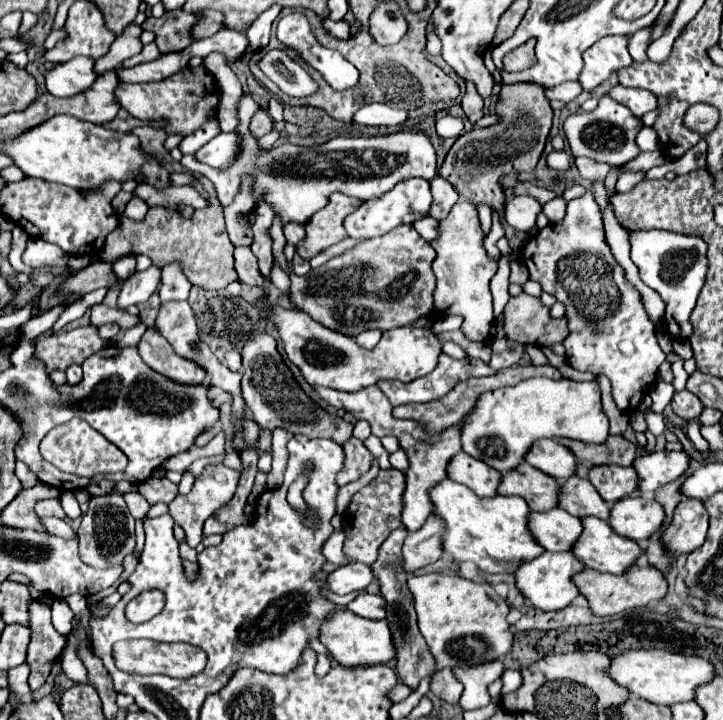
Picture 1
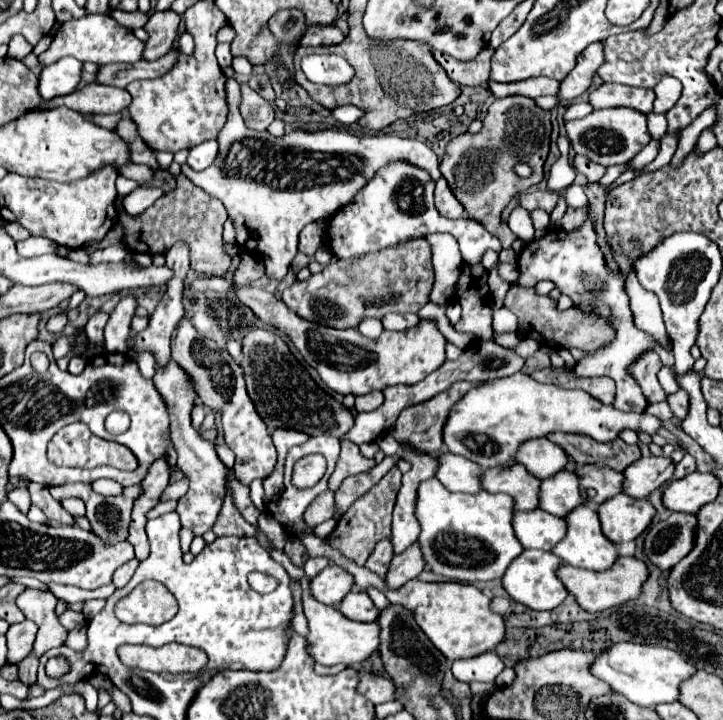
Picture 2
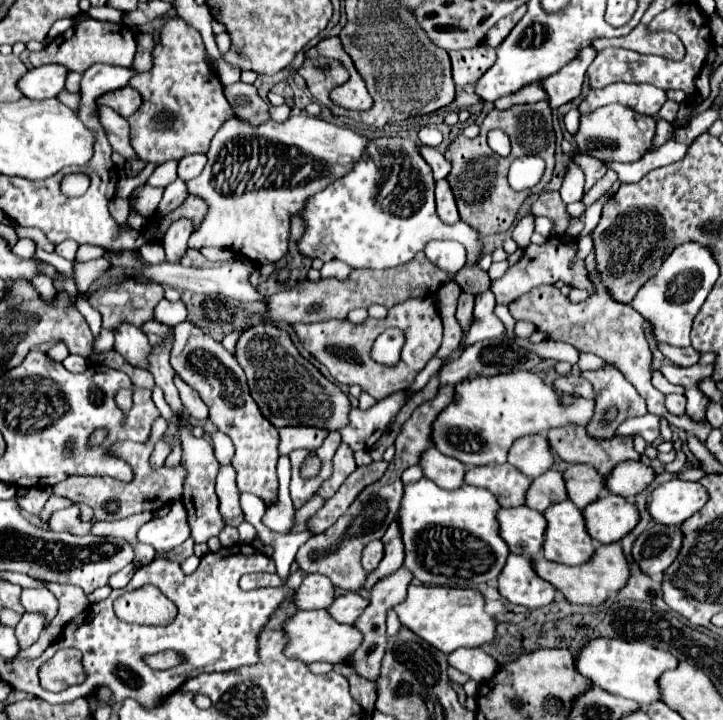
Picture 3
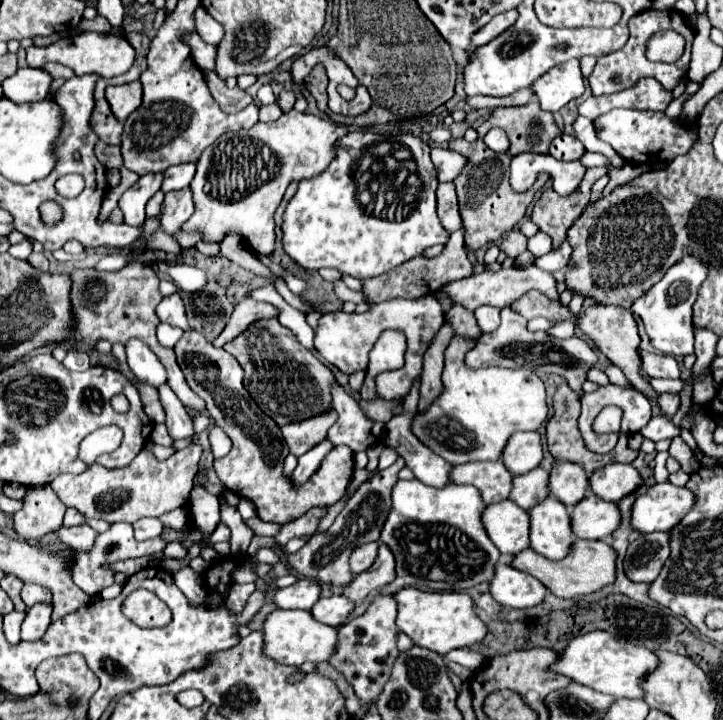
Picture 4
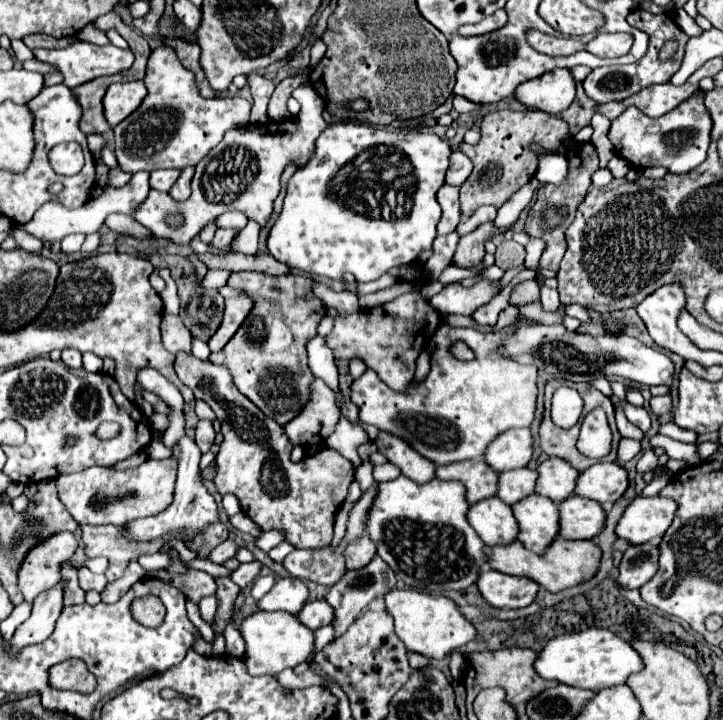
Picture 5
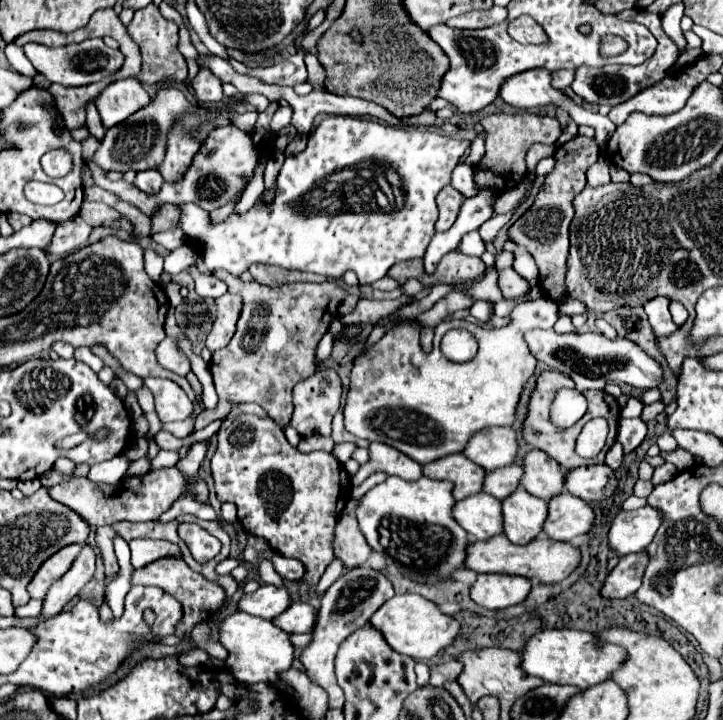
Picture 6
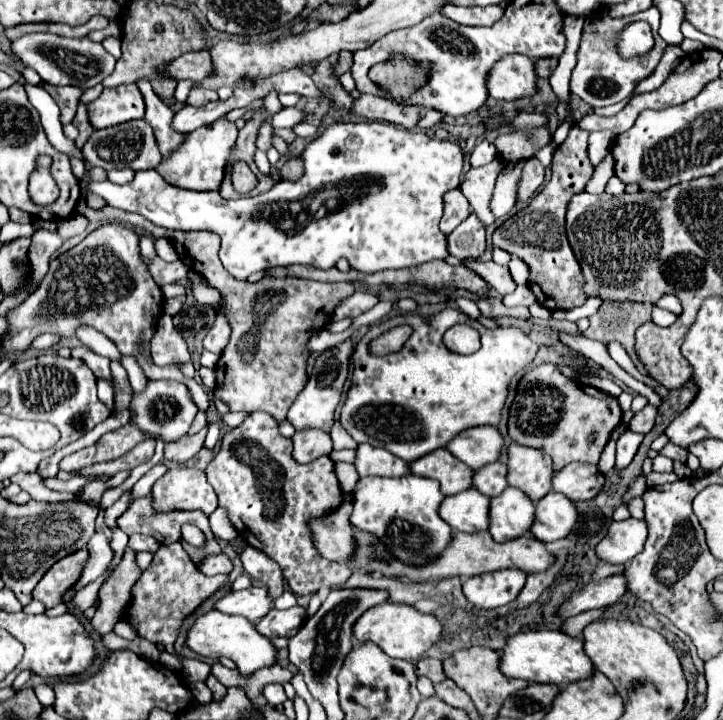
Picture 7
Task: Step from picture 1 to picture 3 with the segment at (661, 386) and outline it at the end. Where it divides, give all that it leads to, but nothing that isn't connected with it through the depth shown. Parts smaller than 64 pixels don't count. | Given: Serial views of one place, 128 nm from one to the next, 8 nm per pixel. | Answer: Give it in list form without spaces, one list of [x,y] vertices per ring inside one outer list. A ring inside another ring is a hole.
[[[528,370],[496,376],[476,376],[456,384],[454,400],[432,424],[432,446],[466,466],[504,464],[508,448],[520,436],[540,434],[556,426],[586,426],[594,414],[594,400],[574,398],[570,406],[558,402],[558,394],[540,376]],[[644,414],[640,418],[626,420],[616,430],[618,436],[636,436],[638,434],[648,444],[652,444],[658,438],[658,432],[660,432],[660,418],[658,416],[652,416],[652,414]]]

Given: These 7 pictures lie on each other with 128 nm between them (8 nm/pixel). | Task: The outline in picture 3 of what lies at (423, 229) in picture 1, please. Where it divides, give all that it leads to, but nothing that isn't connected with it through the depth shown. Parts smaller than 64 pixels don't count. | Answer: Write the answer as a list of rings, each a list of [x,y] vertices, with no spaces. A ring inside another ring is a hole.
[[[434,240],[424,248],[424,254],[432,264],[446,270],[448,274],[454,274],[466,264],[466,250],[460,242],[452,240]]]

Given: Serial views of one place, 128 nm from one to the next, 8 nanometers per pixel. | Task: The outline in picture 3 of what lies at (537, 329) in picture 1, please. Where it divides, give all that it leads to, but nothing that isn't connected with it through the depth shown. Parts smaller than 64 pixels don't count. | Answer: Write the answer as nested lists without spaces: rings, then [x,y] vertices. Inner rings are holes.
[[[594,251],[590,252],[585,259],[585,267],[588,270],[595,293],[588,296],[580,304],[572,304],[566,296],[560,294],[558,288],[554,286],[538,286],[530,290],[528,294],[520,296],[514,300],[508,308],[510,314],[516,320],[528,320],[538,326],[538,330],[544,330],[552,336],[552,340],[568,342],[580,352],[592,352],[600,358],[604,358],[608,364],[616,366],[630,384],[636,386],[640,396],[646,400],[648,412],[656,414],[660,418],[668,418],[668,410],[664,406],[664,394],[658,392],[650,384],[650,362],[652,354],[644,336],[644,318],[630,306],[630,304],[620,304],[608,296],[608,292],[601,283],[600,272],[596,270],[596,261]]]

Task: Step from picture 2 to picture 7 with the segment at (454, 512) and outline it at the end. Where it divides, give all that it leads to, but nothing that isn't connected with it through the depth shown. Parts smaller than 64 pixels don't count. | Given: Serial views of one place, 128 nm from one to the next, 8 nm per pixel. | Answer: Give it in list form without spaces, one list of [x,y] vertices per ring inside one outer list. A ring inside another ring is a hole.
[[[412,474],[400,478],[366,476],[354,486],[354,508],[350,522],[360,530],[378,536],[398,560],[408,564],[424,564],[426,560],[434,560],[446,548],[448,538],[452,536],[452,528],[438,516],[442,498],[440,484],[436,484],[432,478]]]

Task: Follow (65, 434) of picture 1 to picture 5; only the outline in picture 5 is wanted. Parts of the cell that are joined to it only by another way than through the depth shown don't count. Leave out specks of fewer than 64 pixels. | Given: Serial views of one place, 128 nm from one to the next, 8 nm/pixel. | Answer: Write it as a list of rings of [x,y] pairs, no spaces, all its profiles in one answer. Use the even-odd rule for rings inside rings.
[[[200,420],[200,422],[196,424],[195,435],[198,448],[200,448],[202,452],[206,452],[206,450],[212,446],[214,438],[216,438],[216,432],[214,432],[214,428],[212,428],[212,422],[210,422],[210,420]],[[146,460],[134,470],[114,472],[102,466],[86,468],[76,474],[58,476],[58,498],[64,502],[72,518],[84,524],[126,524],[136,518],[146,518],[162,512],[172,502],[172,488],[176,482],[176,460]]]

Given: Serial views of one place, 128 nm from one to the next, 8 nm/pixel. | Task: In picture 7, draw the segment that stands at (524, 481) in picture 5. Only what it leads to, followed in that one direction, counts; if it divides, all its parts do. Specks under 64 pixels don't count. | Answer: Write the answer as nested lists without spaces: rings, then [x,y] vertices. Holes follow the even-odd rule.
[[[492,462],[492,464],[486,464],[478,470],[474,470],[474,476],[472,476],[472,486],[476,490],[480,490],[482,494],[486,496],[498,496],[508,484],[504,482],[504,474],[506,474],[506,464],[502,462]]]

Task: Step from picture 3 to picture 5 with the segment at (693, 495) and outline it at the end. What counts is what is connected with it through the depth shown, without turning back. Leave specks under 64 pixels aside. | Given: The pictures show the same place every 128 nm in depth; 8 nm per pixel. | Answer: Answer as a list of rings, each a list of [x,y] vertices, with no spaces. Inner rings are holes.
[[[638,496],[626,506],[622,518],[618,520],[616,536],[632,546],[660,538],[672,524],[674,512],[676,512],[674,500],[662,496],[652,498]]]

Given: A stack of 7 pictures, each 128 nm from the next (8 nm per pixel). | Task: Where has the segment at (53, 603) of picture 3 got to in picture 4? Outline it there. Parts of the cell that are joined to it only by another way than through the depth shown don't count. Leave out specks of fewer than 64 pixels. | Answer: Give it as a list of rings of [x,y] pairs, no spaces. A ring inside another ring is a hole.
[[[24,584],[22,600],[26,606],[34,606],[36,602],[50,602],[52,592],[48,592],[48,588],[42,588],[38,584]]]

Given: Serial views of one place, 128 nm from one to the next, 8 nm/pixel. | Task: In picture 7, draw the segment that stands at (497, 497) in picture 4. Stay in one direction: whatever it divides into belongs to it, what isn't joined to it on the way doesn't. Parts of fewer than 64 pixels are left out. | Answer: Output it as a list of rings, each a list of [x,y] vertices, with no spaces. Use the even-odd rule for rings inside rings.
[[[438,448],[436,452],[430,452],[428,456],[422,456],[420,460],[414,460],[408,466],[410,472],[416,476],[438,480],[440,492],[444,496],[458,494],[470,488],[472,482],[472,468],[468,468],[464,462],[448,454],[446,448]]]

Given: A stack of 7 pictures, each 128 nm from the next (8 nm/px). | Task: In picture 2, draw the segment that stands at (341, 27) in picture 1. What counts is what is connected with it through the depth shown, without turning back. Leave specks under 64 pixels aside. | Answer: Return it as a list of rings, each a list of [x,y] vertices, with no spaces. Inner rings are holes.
[[[316,26],[302,38],[304,46],[336,46],[344,40],[344,34],[336,26]]]

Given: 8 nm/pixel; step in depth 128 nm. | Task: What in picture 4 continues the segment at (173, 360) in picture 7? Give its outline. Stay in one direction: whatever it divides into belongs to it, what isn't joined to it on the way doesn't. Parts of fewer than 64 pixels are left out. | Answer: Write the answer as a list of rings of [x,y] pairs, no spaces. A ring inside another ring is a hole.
[[[194,330],[184,332],[174,352],[188,386],[206,402],[206,410],[210,412],[214,424],[218,424],[232,440],[232,450],[224,458],[214,460],[214,470],[220,482],[236,496],[244,496],[254,502],[260,520],[288,524],[304,516],[310,508],[332,506],[344,496],[354,474],[352,450],[348,446],[332,448],[310,480],[296,488],[292,478],[284,474],[288,446],[282,438],[280,426],[274,424],[274,420],[270,420],[248,396],[248,390],[242,386],[242,368],[236,358],[224,348],[214,348]]]

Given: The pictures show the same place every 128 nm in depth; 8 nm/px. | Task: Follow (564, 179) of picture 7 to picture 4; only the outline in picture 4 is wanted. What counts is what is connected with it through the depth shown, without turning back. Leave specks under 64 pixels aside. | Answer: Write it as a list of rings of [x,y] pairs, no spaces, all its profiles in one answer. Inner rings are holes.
[[[586,168],[580,186],[572,194],[560,196],[552,188],[546,188],[536,200],[530,220],[552,238],[552,250],[558,250],[560,244],[566,240],[568,228],[590,202],[592,184],[604,174],[606,170],[602,168]]]

